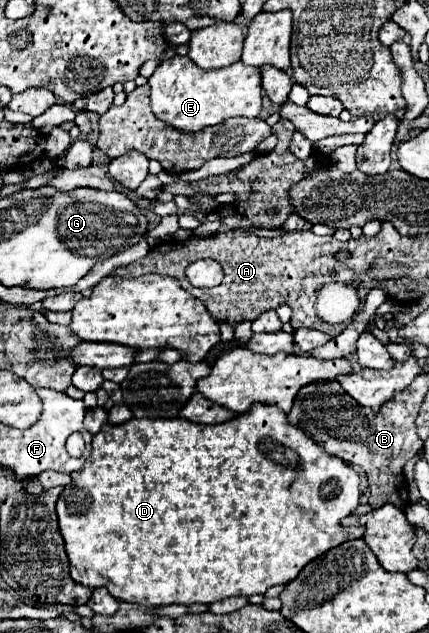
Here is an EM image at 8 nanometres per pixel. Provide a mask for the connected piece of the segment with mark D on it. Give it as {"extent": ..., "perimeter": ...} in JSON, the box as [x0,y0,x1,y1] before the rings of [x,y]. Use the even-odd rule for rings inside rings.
{"extent":[58,405,364,607],"perimeter":[[[254,405],[252,411],[238,415],[220,425],[198,425],[190,423],[182,417],[178,419],[130,419],[122,425],[106,423],[92,441],[92,453],[86,459],[84,469],[72,473],[72,485],[64,487],[58,503],[58,523],[60,533],[66,541],[66,553],[70,559],[70,575],[76,583],[98,589],[106,587],[112,597],[118,601],[148,605],[148,607],[162,607],[172,603],[192,605],[192,603],[214,603],[228,597],[244,595],[250,597],[254,593],[266,593],[272,585],[286,585],[304,569],[306,563],[316,559],[318,555],[326,553],[330,547],[338,547],[344,541],[360,539],[364,529],[356,527],[342,527],[340,519],[348,517],[358,507],[358,475],[338,457],[332,457],[324,449],[320,449],[298,425],[290,425],[286,413],[274,409],[272,405]]]}

